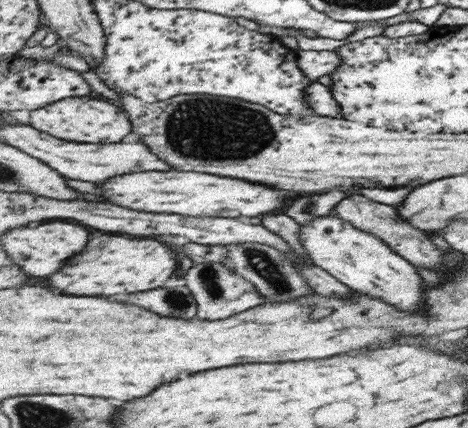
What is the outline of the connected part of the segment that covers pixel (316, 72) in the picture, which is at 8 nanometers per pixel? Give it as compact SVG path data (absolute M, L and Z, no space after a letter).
M298 50L298 56L300 68L314 82L321 76L333 75L342 66L342 57L335 50Z

